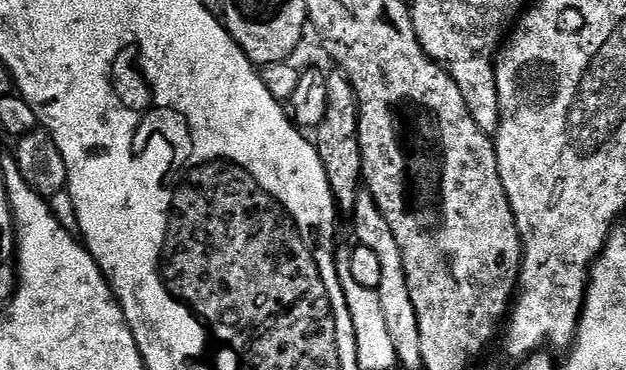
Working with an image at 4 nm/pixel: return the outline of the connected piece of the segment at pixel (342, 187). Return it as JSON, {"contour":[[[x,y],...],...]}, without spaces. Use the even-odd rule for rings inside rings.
{"contour":[[[339,67],[333,70],[328,73],[328,109],[325,110],[324,121],[316,128],[314,144],[324,165],[335,206],[339,212],[348,215],[354,210],[363,182],[363,159],[358,135],[358,99],[346,71]]]}

